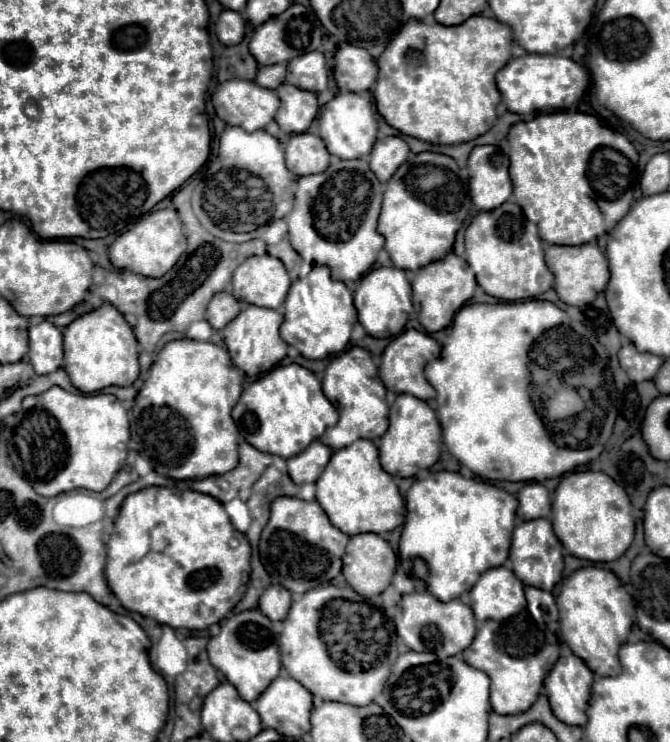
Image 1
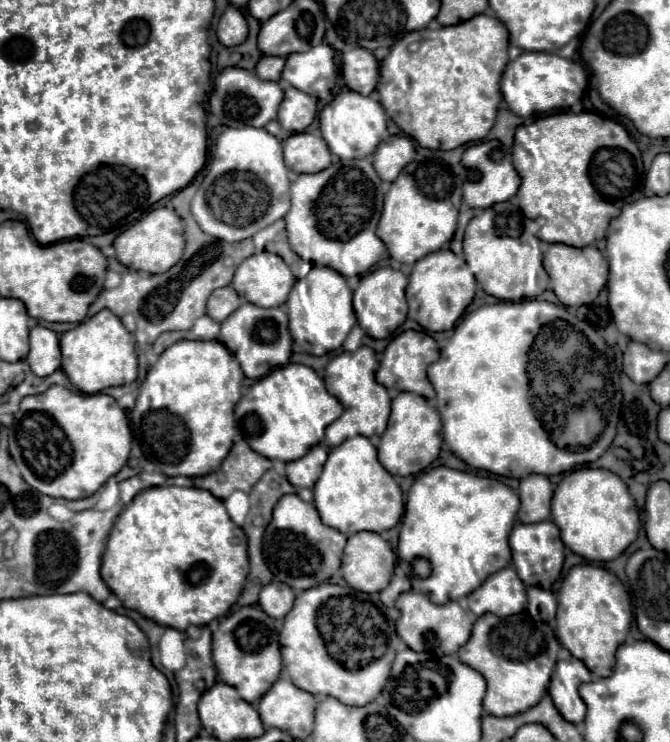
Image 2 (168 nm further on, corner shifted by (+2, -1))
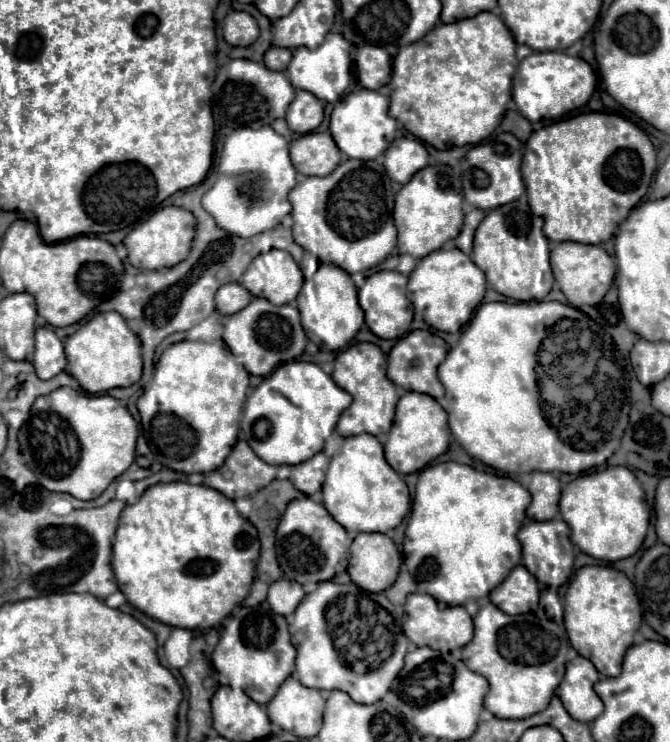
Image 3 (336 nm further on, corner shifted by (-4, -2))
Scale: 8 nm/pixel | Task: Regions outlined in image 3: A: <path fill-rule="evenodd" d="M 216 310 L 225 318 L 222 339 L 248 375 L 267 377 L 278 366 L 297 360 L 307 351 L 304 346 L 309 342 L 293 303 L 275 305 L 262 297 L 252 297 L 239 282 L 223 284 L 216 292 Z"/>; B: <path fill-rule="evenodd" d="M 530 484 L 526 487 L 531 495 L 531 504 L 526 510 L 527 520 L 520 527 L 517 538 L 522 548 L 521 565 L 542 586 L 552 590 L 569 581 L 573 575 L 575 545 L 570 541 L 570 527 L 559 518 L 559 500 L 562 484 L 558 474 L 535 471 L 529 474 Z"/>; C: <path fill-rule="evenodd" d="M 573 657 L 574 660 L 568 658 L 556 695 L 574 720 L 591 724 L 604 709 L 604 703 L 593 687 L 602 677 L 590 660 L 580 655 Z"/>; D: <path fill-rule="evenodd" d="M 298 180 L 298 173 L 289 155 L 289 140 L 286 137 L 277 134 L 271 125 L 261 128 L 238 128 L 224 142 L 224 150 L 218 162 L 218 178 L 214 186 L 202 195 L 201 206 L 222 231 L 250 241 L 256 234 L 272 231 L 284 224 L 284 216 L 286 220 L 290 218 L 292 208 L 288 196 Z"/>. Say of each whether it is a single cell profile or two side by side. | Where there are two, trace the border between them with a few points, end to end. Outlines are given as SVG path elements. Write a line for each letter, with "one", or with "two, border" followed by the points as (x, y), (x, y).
A: two, border (252, 297), (239, 311), (225, 318)
B: two, border (558, 518), (542, 520), (527, 520)
C: one
D: one

